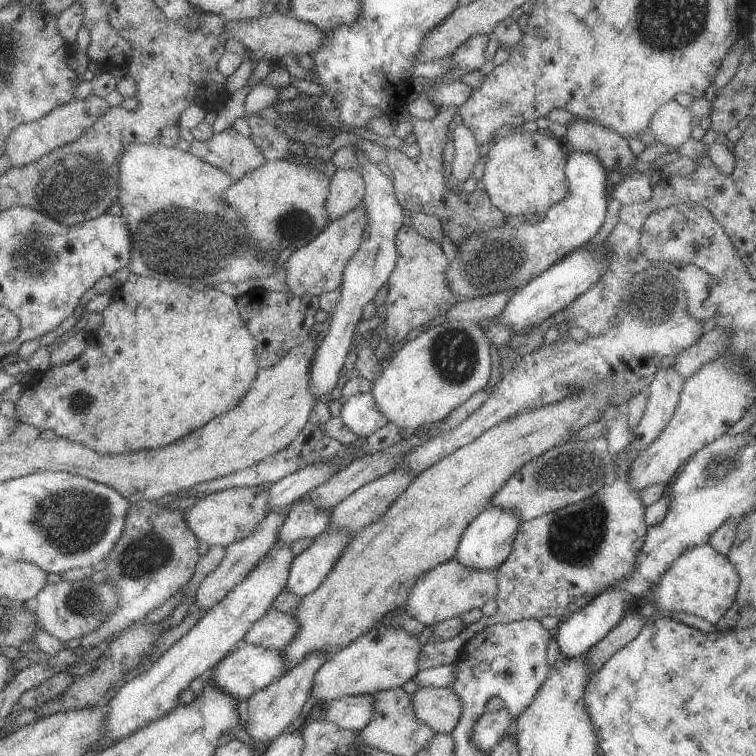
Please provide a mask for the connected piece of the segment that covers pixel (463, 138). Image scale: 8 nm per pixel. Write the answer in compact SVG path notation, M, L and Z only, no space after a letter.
M458 125L450 132L453 137L454 158L448 166L448 174L453 174L456 180L464 183L472 176L472 168L480 157L480 144L466 125Z

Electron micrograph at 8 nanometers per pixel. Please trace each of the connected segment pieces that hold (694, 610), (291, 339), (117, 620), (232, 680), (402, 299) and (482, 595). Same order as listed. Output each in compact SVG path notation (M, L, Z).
M706 543L685 550L680 555L680 558L662 575L660 582L653 588L653 601L658 602L658 612L663 614L670 615L671 612L682 611L688 614L696 614L696 616L701 616L717 625L718 620L726 614L726 611L737 600L736 595L740 581L738 571L727 555L718 552L710 543Z
M260 287L236 299L240 316L255 338L260 369L274 366L289 350L300 346L311 335L317 323L314 315L318 310L318 302L319 295L297 297L288 290L268 291Z
M138 501L131 505L124 532L106 558L109 574L106 581L115 584L119 590L116 610L98 630L83 636L81 644L90 648L101 645L110 635L142 621L148 611L161 607L193 578L200 558L200 544L182 511L168 509L165 504L154 501Z
M246 644L225 655L207 674L215 687L221 688L238 700L243 700L249 699L255 692L282 678L288 671L289 668L281 650Z
M402 225L402 228L398 230L395 243L397 248L397 261L394 272L387 280L388 293L385 299L387 318L384 320L386 330L388 331L388 341L392 344L406 339L406 336L410 334L410 330L414 330L414 328L418 328L430 320L442 319L460 301L459 297L450 290L448 281L446 280L446 269L448 268L449 262L442 251L441 244L424 238L414 227L407 227L405 225Z
M458 559L439 564L416 581L404 606L407 614L432 626L444 620L460 617L469 610L481 609L499 593L496 570L478 570L464 566Z

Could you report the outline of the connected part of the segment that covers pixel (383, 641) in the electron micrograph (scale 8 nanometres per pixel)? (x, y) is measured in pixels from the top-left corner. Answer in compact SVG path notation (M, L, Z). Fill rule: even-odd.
M370 629L348 646L338 650L317 671L313 678L311 695L316 703L329 703L345 696L375 694L387 691L413 679L418 672L418 656L422 646L417 636L411 636L406 629Z

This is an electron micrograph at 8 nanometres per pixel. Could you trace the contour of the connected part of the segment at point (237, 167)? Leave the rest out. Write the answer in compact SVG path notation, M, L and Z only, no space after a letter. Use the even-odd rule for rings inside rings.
M234 128L214 132L210 140L195 140L184 148L200 160L225 170L234 181L260 168L268 160L250 137Z

